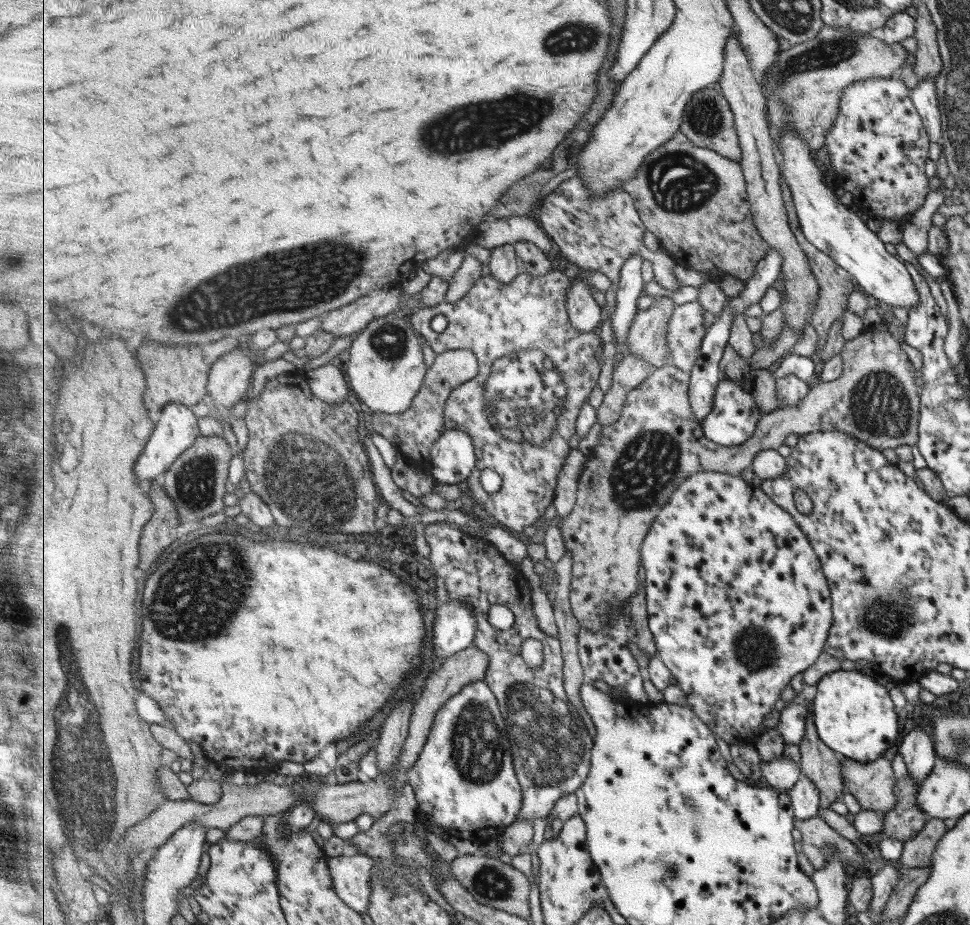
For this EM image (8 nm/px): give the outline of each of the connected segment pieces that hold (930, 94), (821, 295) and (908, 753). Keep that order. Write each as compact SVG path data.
M923 78L913 87L909 96L912 105L920 116L928 142L940 144L940 116L937 108L937 92L933 78Z
M783 179L781 182L781 188L787 214L789 216L790 229L794 233L795 239L797 240L798 246L800 247L801 253L804 255L806 264L808 265L809 271L815 282L817 282L818 292L814 299L813 314L811 314L810 325L815 329L817 334L817 354L823 348L827 338L827 329L835 320L840 320L843 311L846 309L846 302L848 301L848 295L854 289L853 278L845 271L840 268L832 259L829 259L825 254L822 254L819 250L816 250L801 233L801 220L797 214L797 206L795 206L795 198L793 198L793 192L789 188L789 184Z
M917 724L915 730L909 730L897 743L898 752L905 763L907 776L919 784L934 766L933 746L931 732L923 724Z

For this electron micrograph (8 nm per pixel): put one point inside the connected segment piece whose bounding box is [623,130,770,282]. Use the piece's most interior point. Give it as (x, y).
(695, 201)

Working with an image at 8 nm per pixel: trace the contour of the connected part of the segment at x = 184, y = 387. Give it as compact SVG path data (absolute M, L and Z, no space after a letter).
M228 336L207 344L181 344L175 348L143 344L136 350L141 366L148 377L148 390L145 391L145 404L150 416L156 416L171 403L195 406L197 402L206 401L209 394L209 377L213 366L221 356L231 352L239 344L237 337Z

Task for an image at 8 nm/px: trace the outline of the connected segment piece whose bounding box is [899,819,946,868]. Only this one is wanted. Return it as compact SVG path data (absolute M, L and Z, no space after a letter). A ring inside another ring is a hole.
M929 819L911 839L903 842L899 864L905 867L929 867L936 843L945 832L943 819Z

